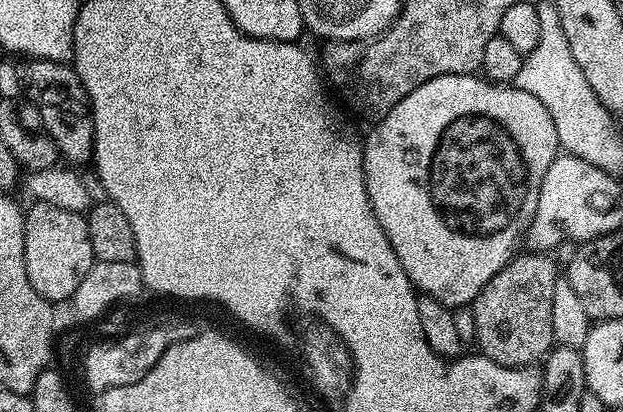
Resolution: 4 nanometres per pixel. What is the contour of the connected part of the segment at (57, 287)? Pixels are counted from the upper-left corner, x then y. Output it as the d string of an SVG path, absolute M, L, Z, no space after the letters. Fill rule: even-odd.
M40 203L30 206L25 213L27 279L31 279L31 287L35 287L43 299L51 303L68 302L75 295L75 287L83 283L83 275L87 275L95 263L85 217L75 211L63 211L63 207Z

